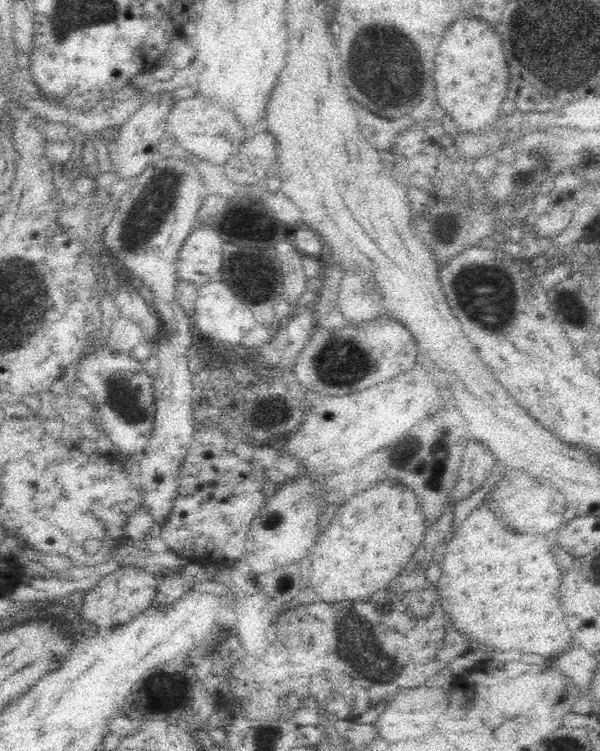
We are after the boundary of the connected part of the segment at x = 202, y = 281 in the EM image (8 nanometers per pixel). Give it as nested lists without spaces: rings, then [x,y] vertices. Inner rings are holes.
[[[201,224],[186,238],[176,260],[176,282],[192,282],[199,288],[218,281],[223,261],[222,240],[212,227]]]

